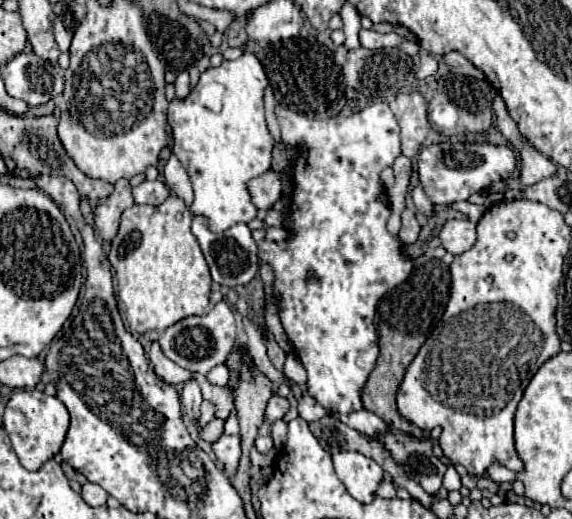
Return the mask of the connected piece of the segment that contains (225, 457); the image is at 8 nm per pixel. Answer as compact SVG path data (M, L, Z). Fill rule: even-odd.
M223 435L217 443L213 443L213 451L223 465L225 475L231 477L239 461L239 435Z

